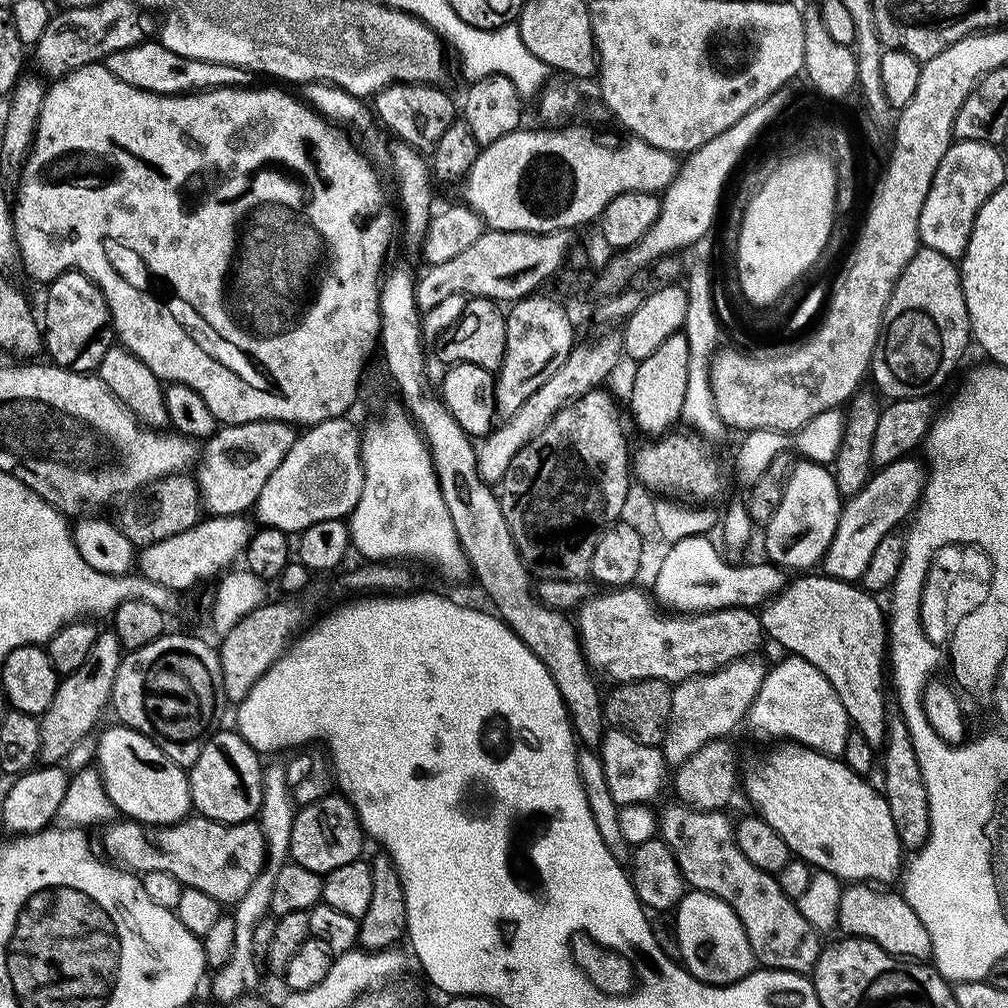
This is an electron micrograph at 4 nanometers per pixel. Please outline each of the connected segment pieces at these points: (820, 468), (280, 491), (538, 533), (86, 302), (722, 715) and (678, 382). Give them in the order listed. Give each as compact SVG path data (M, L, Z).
M800 462L795 465L790 474L790 478L784 487L782 502L778 510L774 510L774 518L763 529L764 548L768 551L767 559L778 568L791 570L791 568L800 568L796 570L812 570L812 568L821 563L834 538L834 530L840 521L840 509L842 507L842 497L836 489L836 480L831 471L823 464Z
M347 415L330 418L326 422L318 422L305 427L299 433L286 453L286 458L279 463L258 496L255 505L254 520L257 525L265 528L283 528L285 530L303 530L314 526L314 522L330 522L331 520L344 520L351 516L354 506L358 506L358 498L362 498L362 458L360 457L361 429L355 428L348 421Z
M604 390L588 392L579 396L571 404L567 404L546 426L542 426L540 433L534 439L522 446L518 454L514 454L512 464L498 481L498 495L502 514L506 518L506 526L510 526L510 534L514 538L514 546L518 546L518 554L522 562L537 581L541 580L582 580L590 573L590 558L594 558L594 546L598 546L598 538L608 529L609 524L615 524L621 519L624 512L624 503L628 500L628 480L630 481L630 448L628 440L624 437L624 428L620 425L620 412L616 404L604 393Z
M64 272L51 280L47 288L48 293L44 296L44 316L42 312L42 348L45 353L48 351L47 359L57 368L65 368L71 372L95 373L100 367L102 357L106 355L106 350L110 350L114 343L110 306L106 306L102 290L98 290L98 286L80 272Z
M756 654L745 656L719 668L717 672L681 680L673 687L670 722L662 745L665 765L679 766L690 758L690 754L702 750L706 742L731 737L731 732L745 723L750 706L769 670L769 665L763 664L760 658Z
M683 331L675 332L650 358L639 361L635 365L636 373L632 376L632 393L628 396L628 404L632 407L632 416L640 423L644 432L664 434L677 423L682 414L682 401L686 398L686 370L689 357L687 338Z

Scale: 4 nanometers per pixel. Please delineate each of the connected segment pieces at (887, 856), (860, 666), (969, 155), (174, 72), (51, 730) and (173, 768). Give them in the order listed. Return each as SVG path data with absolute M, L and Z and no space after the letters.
M784 742L769 754L764 760L761 768L752 768L748 773L742 776L742 792L748 795L748 800L753 804L755 811L766 822L770 822L770 826L774 826L774 830L778 830L778 834L782 834L782 842L786 842L786 846L792 851L793 857L799 858L811 866L813 869L821 872L829 872L834 874L842 882L871 882L876 886L888 886L892 879L899 877L902 872L902 865L906 860L905 849L900 847L900 839L898 838L898 830L894 830L894 818L890 818L890 806L886 806L886 798L883 791L874 789L868 785L869 781L863 776L859 776L854 770L850 770L850 766L844 763L843 759L835 756L827 756L825 752L815 752L813 748L807 748L805 744L797 744L795 742Z
M816 574L797 575L800 577L793 584L791 581L779 596L775 596L759 609L758 615L764 635L769 641L781 644L785 653L800 656L810 662L810 666L819 670L826 682L834 686L834 694L838 694L838 702L842 702L842 710L846 710L849 725L860 732L872 748L883 749L890 711L890 692L886 687L888 629L885 609L883 612L876 601L879 599L873 593L865 592L859 583L835 580L833 576L823 574L812 575Z
M956 140L948 147L934 174L934 182L930 182L926 202L922 202L922 214L918 214L918 234L923 247L938 250L938 254L946 254L946 258L955 261L964 255L978 210L982 210L990 194L1006 183L1000 151L994 144L965 140Z
M141 42L110 54L106 61L110 74L130 86L163 96L181 96L184 92L203 92L206 88L231 88L253 83L253 73L247 68L186 58L182 54L174 54L174 50L166 50L166 46L159 42L148 43Z
M101 631L96 637L96 644L90 650L90 658L86 658L86 662L82 662L78 670L57 683L54 698L40 720L40 760L45 765L59 765L66 758L66 754L70 754L70 750L74 750L74 746L82 742L82 738L97 731L96 723L99 722L104 708L106 712L112 699L114 678L118 674L121 659L122 649L115 632Z
M115 727L99 733L94 764L117 813L149 826L187 820L193 811L187 771L175 764L150 738L132 728Z

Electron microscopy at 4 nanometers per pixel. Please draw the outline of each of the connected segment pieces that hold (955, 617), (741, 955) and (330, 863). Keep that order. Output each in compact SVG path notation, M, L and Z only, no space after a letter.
M944 540L944 544L932 548L932 556L928 556L928 564L924 564L924 580L920 580L920 597L916 600L916 621L920 624L920 636L924 636L928 648L932 648L934 654L936 654L936 650L944 650L946 638L954 640L954 644L956 644L956 632L960 632L960 624L964 624L964 620L968 620L968 616L972 616L972 612L977 612L979 608L984 608L984 604L988 604L995 584L996 560L992 560L992 552L988 552L988 548L984 548L984 544L976 544L976 540Z
M685 891L680 903L674 909L674 915L678 926L680 960L692 976L697 976L705 984L723 986L746 978L757 967L756 955L752 953L750 946L750 938L746 938L746 930L742 922L738 922L738 914L734 914L734 910L730 910L730 906L717 896L712 896L709 892Z
M330 794L326 798L318 798L318 802L303 805L297 811L294 830L290 832L288 854L291 863L323 874L338 870L338 866L346 866L346 862L361 859L364 840L366 833L352 803L342 794Z

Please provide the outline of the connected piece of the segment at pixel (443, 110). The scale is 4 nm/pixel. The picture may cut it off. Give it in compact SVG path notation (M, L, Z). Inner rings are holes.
M392 84L377 92L374 97L374 116L396 135L397 141L408 144L417 150L430 150L442 138L446 126L457 119L458 108L452 105L452 100L440 89L440 86L430 84Z

